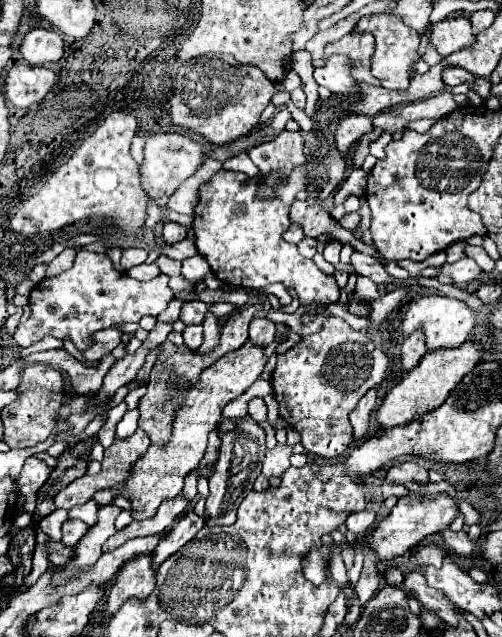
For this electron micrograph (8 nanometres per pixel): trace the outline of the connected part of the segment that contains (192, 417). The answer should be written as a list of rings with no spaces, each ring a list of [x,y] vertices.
[[[247,341],[243,347],[239,347],[239,351],[231,351],[231,355],[223,355],[223,359],[219,359],[217,363],[207,367],[207,371],[203,371],[199,383],[195,383],[195,391],[187,395],[183,409],[175,417],[171,443],[167,443],[167,447],[151,445],[147,453],[135,463],[125,489],[119,493],[133,503],[133,511],[131,511],[133,519],[153,517],[157,507],[165,499],[171,499],[181,493],[183,477],[189,471],[193,471],[203,459],[207,449],[207,437],[221,421],[223,407],[235,397],[239,397],[245,389],[249,389],[261,377],[265,365],[267,365],[265,347]]]

